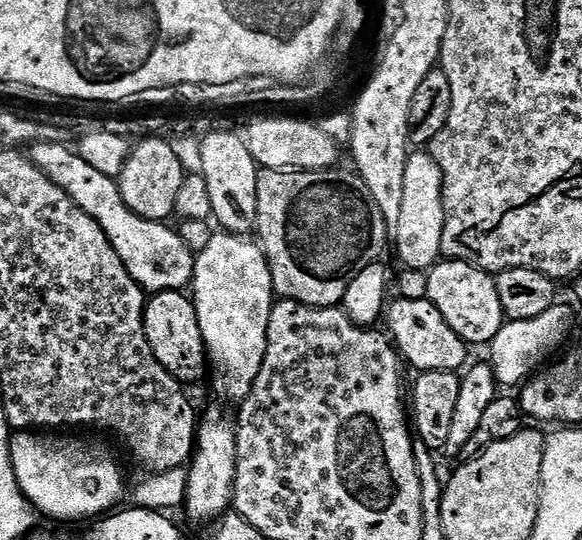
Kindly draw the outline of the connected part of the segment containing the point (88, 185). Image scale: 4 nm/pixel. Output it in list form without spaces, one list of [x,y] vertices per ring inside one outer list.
[[[35,142],[29,147],[28,157],[68,195],[108,236],[112,248],[120,256],[126,271],[136,280],[143,291],[159,290],[185,291],[194,281],[195,255],[190,253],[177,229],[166,222],[149,222],[136,216],[124,204],[118,191],[117,181],[104,172],[96,172],[69,145],[60,142]]]

